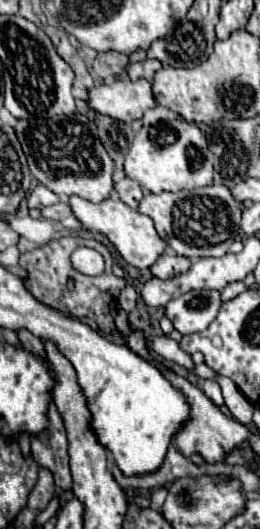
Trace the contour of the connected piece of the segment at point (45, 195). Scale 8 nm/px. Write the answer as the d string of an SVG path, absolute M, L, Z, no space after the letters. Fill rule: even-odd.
M38 184L30 194L28 194L28 208L44 208L50 204L58 202L58 196L54 192L50 192L46 186Z

